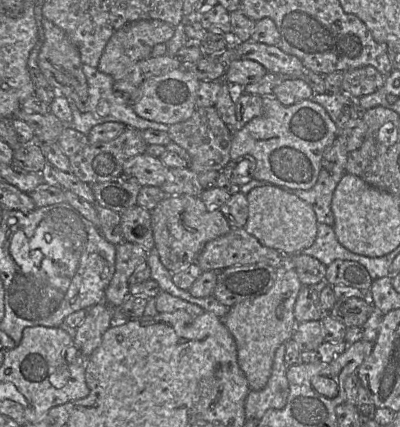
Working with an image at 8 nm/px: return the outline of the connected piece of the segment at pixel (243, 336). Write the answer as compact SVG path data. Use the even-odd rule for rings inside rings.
M277 266L274 285L267 293L229 307L226 316L221 318L235 340L238 364L250 390L257 391L266 386L277 348L293 338L297 325L294 308L302 286L295 270Z

